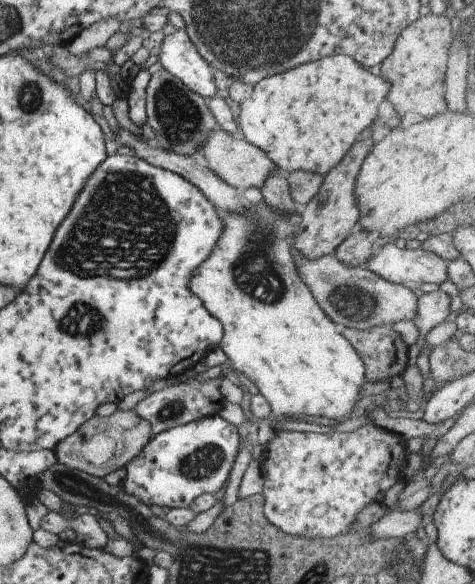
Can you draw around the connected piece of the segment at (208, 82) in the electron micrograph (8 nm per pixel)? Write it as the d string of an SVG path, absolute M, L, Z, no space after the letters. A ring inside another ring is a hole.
M184 28L166 35L157 51L161 67L178 77L191 91L215 99L213 68L197 53Z

